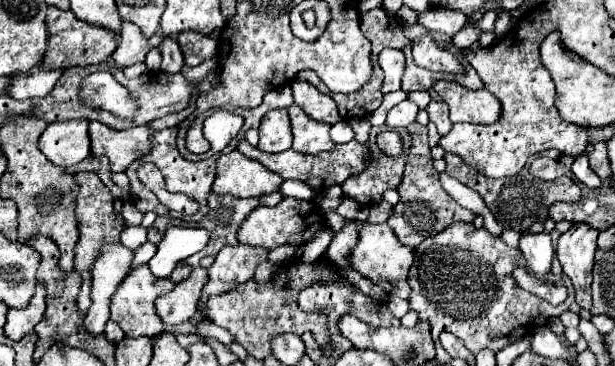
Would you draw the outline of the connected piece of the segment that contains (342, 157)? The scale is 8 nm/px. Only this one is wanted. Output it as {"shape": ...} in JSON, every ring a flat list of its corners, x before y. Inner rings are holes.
{"shape":[[241,140,237,150,243,152,245,156,249,156,251,160,261,162,265,168,269,168,273,172,279,172,285,180,293,178,293,180,307,182,311,188,319,190,321,195,329,186,343,184,349,176,363,172,367,168,367,156,369,156,367,146,359,144,357,140,351,140,347,144,337,144,331,152,321,152,321,154,301,154,301,152,295,152,295,150,285,150,285,152,279,152,279,154,267,154,259,148,253,148,247,140]]}

